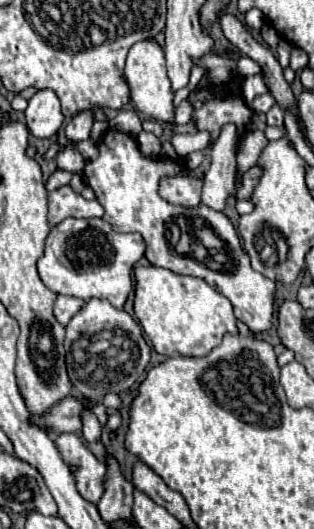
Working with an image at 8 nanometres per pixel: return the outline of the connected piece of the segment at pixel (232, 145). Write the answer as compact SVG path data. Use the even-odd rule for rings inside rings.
M226 124L214 142L214 146L208 150L210 156L210 170L204 176L204 188L202 188L202 204L224 212L228 196L234 192L234 172L236 172L236 128L232 124Z

